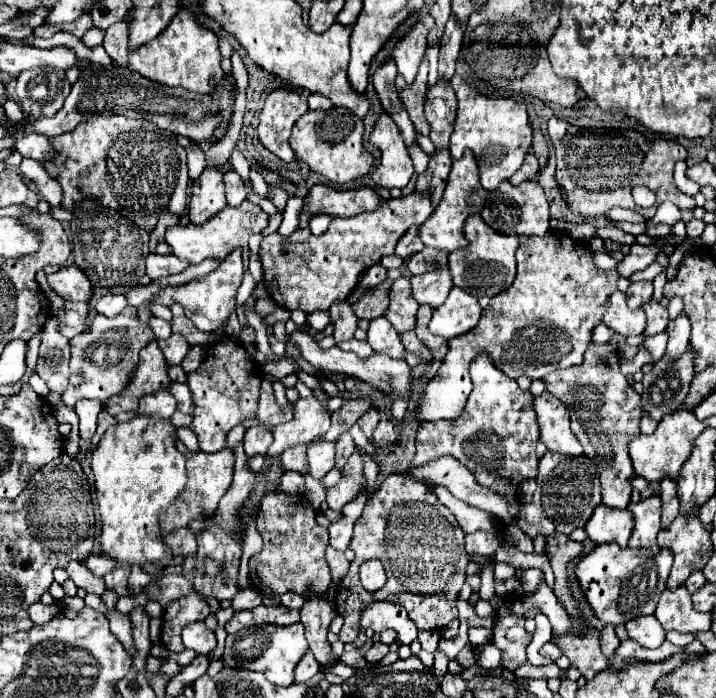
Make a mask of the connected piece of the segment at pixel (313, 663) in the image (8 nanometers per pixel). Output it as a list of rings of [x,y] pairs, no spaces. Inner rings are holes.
[[[309,650],[295,668],[295,682],[309,682],[319,670],[321,670],[321,664],[315,660],[313,652]]]

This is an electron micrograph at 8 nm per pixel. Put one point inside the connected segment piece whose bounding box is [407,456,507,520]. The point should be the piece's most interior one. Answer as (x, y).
(448, 472)

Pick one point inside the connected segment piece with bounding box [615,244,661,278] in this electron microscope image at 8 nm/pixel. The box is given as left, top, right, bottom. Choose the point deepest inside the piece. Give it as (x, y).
(640, 257)

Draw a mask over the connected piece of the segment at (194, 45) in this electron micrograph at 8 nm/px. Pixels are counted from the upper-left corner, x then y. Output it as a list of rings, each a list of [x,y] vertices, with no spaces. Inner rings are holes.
[[[179,10],[179,14],[171,20],[171,24],[155,40],[143,44],[135,52],[127,52],[127,20],[113,24],[107,28],[103,48],[121,68],[133,70],[145,76],[147,80],[165,86],[179,86],[199,94],[211,94],[215,90],[215,84],[223,82],[217,36],[211,30],[203,28],[189,10]],[[211,80],[215,84],[211,84]]]

